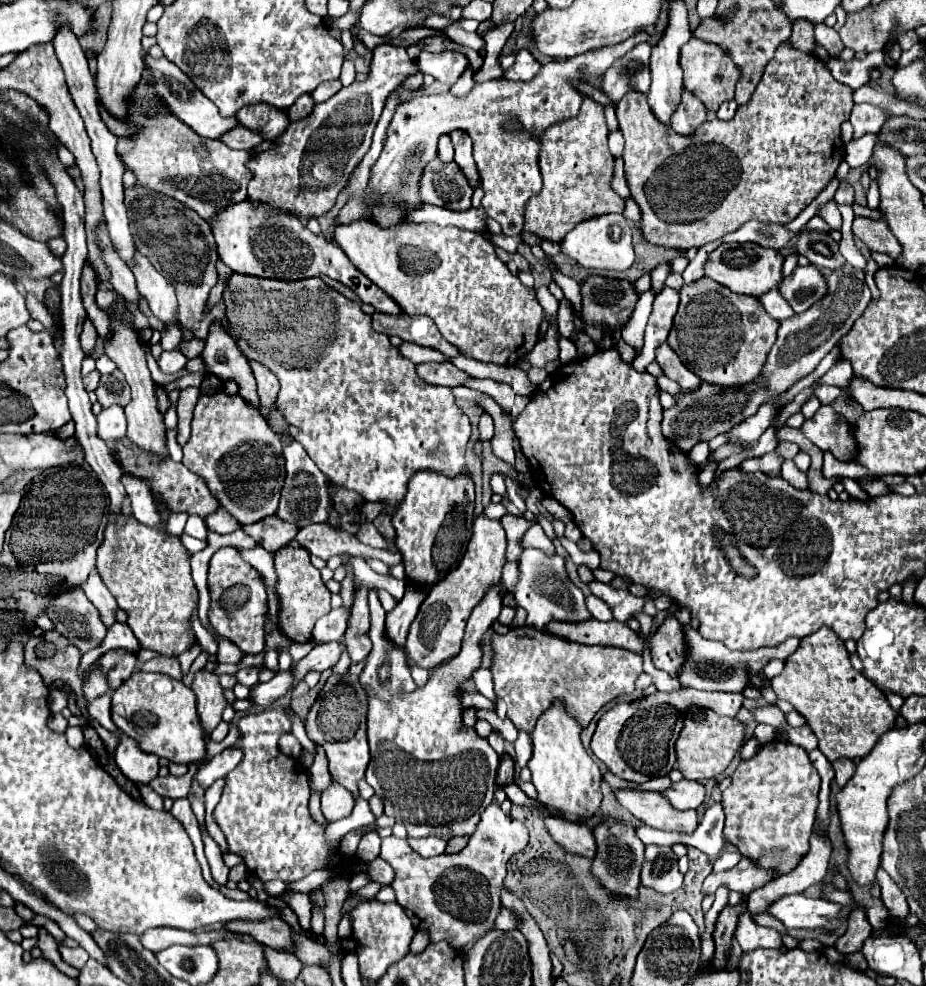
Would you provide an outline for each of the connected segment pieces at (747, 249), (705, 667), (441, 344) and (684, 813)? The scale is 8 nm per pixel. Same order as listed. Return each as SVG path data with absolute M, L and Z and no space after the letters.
M722 244L708 256L706 276L724 284L736 294L762 296L764 292L780 288L784 280L782 264L784 264L784 256L780 254L780 250L764 248L760 244Z
M684 626L684 634L688 640L688 660L686 666L682 668L680 682L686 686L692 686L696 690L716 690L716 692L742 692L748 686L748 674L750 672L760 672L770 660L788 660L796 652L800 639L789 638L778 646L772 648L760 648L760 652L732 652L724 648L724 644L704 640L696 630Z
M374 312L372 314L372 324L374 330L386 334L386 336L400 336L402 340L420 344L420 346L430 346L440 350L446 356L460 356L462 352L456 350L450 342L446 342L434 322L428 316L390 316L384 312Z
M616 790L616 792L618 802L624 808L628 808L630 814L634 814L652 828L678 834L692 834L698 826L696 810L676 810L658 792L642 792L642 790Z

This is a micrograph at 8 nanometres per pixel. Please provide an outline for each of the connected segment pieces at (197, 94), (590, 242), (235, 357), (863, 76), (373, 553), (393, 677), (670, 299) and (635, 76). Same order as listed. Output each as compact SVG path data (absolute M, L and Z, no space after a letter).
M146 56L146 66L152 70L152 76L156 80L156 92L164 98L164 102L170 106L170 110L180 118L184 120L184 124L188 124L194 132L198 132L200 136L204 138L220 138L224 136L226 132L234 130L240 126L240 122L232 116L232 118L224 118L218 114L218 108L212 100L208 100L198 88L196 84L180 70L176 68L176 64L172 64L170 60L166 58L160 58L160 60L154 60L150 56Z
M604 214L582 220L576 224L574 230L566 234L560 244L560 250L574 258L584 268L598 268L598 270L626 270L634 262L632 250L632 224L626 220L624 214Z
M218 320L212 322L208 330L208 340L206 340L202 358L212 374L216 374L222 380L236 380L240 386L238 394L244 396L248 402L258 404L260 408L260 402L256 396L256 380L252 376L250 364L242 356L242 352L236 348L236 342Z
M895 42L887 52L876 51L874 54L868 54L866 58L862 60L850 60L850 62L840 62L840 60L830 60L826 66L828 70L832 72L832 76L850 86L850 88L860 88L862 84L866 84L870 78L868 78L868 72L874 68L874 66L882 66L886 62L886 57L890 57L895 62L901 57L902 51L897 42Z
M314 523L301 528L295 538L311 554L328 560L334 554L354 554L360 558L376 558L388 566L402 564L402 554L398 550L378 550L362 544L356 534L342 532L327 523Z
M376 590L368 592L368 608L370 608L370 634L368 636L374 644L374 648L372 648L372 652L366 660L366 666L360 674L360 682L368 684L368 688L372 688L372 692L376 692L376 696L390 696L392 692L396 692L400 688L404 688L406 692L412 692L412 688L416 688L416 684L410 676L410 668L408 668L408 662L406 662L406 648L388 640L386 622L384 622L386 620L386 610L382 608Z
M664 286L656 300L654 300L654 310L650 314L650 320L646 324L646 334L644 334L644 348L640 352L640 356L636 356L636 360L632 362L632 366L636 370L646 370L646 366L650 362L656 360L656 350L660 344L666 342L668 332L672 328L672 320L674 314L678 310L678 292L674 288Z
M638 44L626 56L616 60L602 76L602 88L612 100L620 100L628 88L648 92L650 88L650 44Z

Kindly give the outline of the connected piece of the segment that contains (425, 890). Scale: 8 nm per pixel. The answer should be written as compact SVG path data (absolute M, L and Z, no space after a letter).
M492 802L470 836L470 842L458 854L440 854L424 858L414 852L406 840L388 836L382 840L380 858L384 858L396 872L392 888L396 902L412 920L414 930L426 932L430 942L446 940L454 950L466 954L484 934L494 928L500 912L500 890L506 876L508 860L528 844L528 830L518 820L506 816L496 802Z

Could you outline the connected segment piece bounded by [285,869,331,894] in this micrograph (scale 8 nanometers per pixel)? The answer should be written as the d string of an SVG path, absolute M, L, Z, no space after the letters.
M320 869L310 873L305 878L292 882L286 888L286 892L299 892L305 894L314 894L315 890L320 890L322 884L331 877L328 870Z

